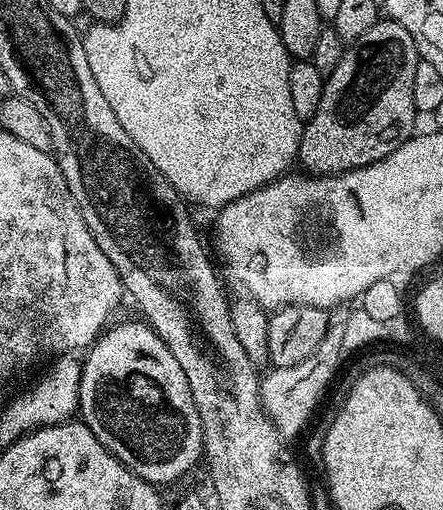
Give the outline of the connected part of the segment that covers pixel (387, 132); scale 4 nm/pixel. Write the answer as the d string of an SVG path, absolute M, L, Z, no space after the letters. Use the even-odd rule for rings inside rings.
M388 17L378 18L377 23L371 25L371 29L367 29L367 33L363 33L363 37L352 40L352 42L346 46L339 65L335 65L333 72L326 78L323 97L319 97L319 109L315 109L313 116L302 126L301 140L297 146L297 159L299 163L305 166L302 168L317 177L323 175L339 175L343 171L354 171L363 165L371 165L375 161L387 157L400 143L410 138L415 131L413 122L419 118L419 112L415 105L415 96L411 94L411 81L415 77L415 65L417 64L418 58L417 46L411 37L411 33L407 33L407 29L403 29L403 25L399 25L395 20Z

